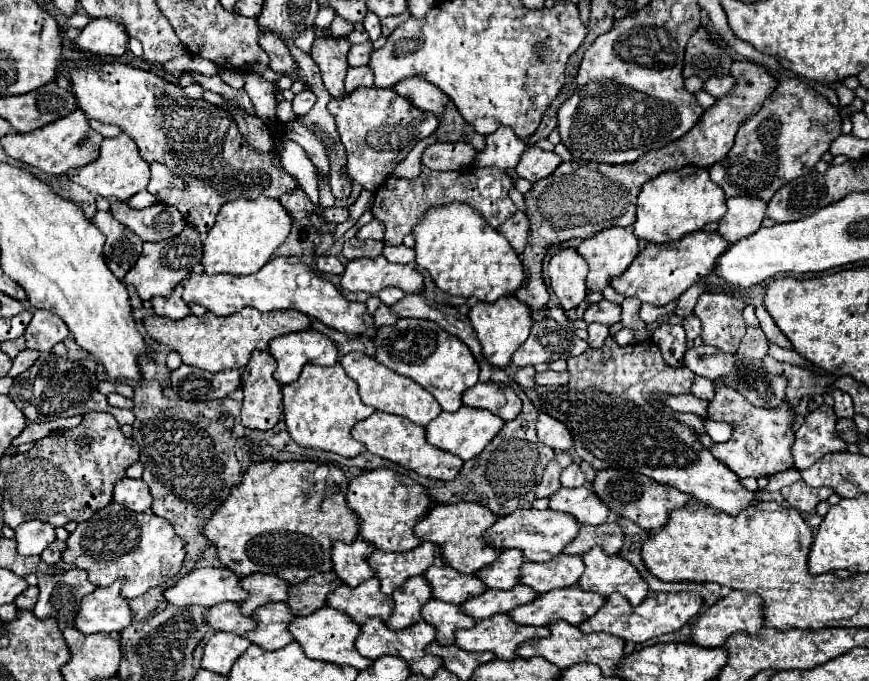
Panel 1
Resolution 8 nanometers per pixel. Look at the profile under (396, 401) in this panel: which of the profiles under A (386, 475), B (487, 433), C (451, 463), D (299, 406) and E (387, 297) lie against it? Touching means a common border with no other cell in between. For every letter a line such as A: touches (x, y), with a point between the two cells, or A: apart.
A: apart
B: touches (432, 419)
C: touches (401, 416)
D: touches (357, 387)
E: apart

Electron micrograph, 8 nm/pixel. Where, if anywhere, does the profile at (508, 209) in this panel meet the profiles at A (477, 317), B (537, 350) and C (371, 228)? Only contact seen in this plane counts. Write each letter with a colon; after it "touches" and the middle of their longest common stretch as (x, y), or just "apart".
A: apart
B: apart
C: touches (383, 225)

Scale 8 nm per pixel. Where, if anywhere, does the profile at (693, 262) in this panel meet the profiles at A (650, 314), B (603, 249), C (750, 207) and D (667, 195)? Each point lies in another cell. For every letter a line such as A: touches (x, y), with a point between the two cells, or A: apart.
A: touches (658, 305)
B: touches (625, 270)
C: touches (723, 238)
D: touches (675, 240)

